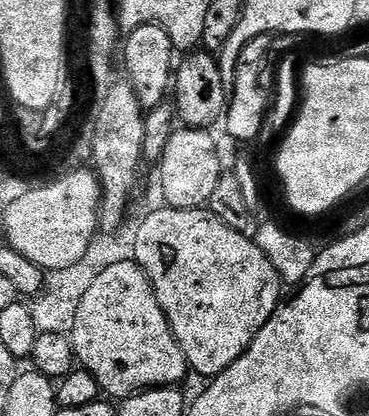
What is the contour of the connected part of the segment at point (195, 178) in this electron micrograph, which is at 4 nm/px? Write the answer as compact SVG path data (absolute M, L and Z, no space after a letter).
M179 128L165 144L165 156L158 163L159 182L163 185L163 198L172 210L198 210L207 206L217 180L225 173L219 159L219 146L215 138L203 128Z

